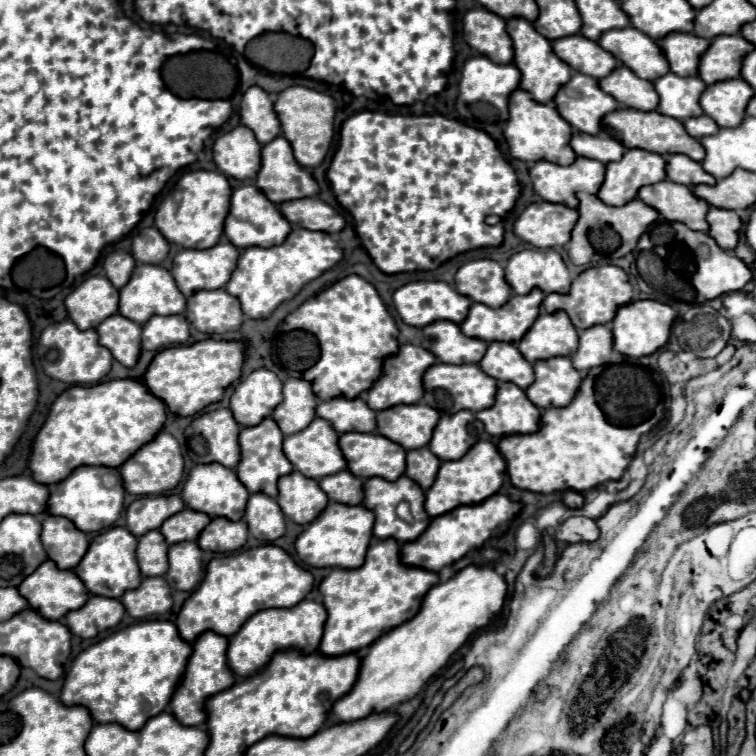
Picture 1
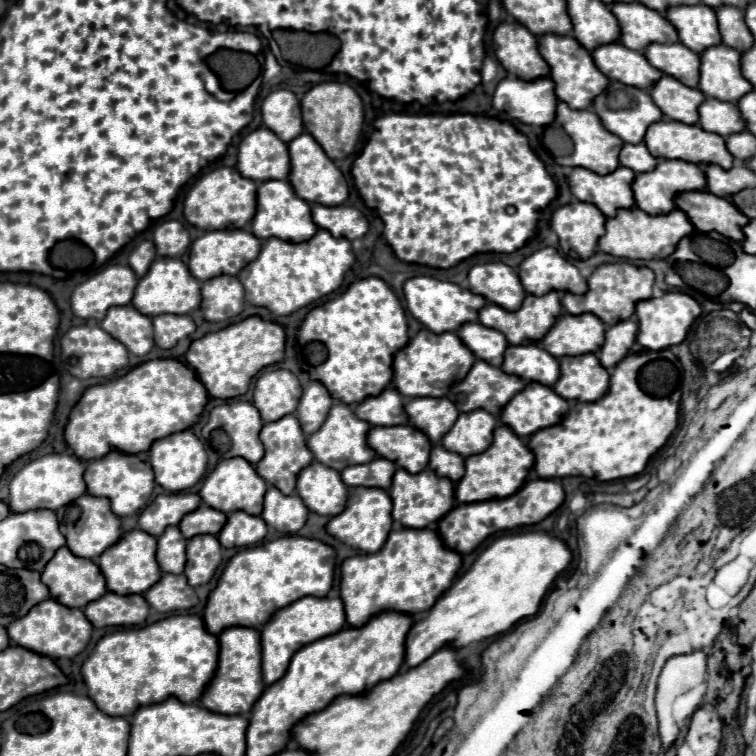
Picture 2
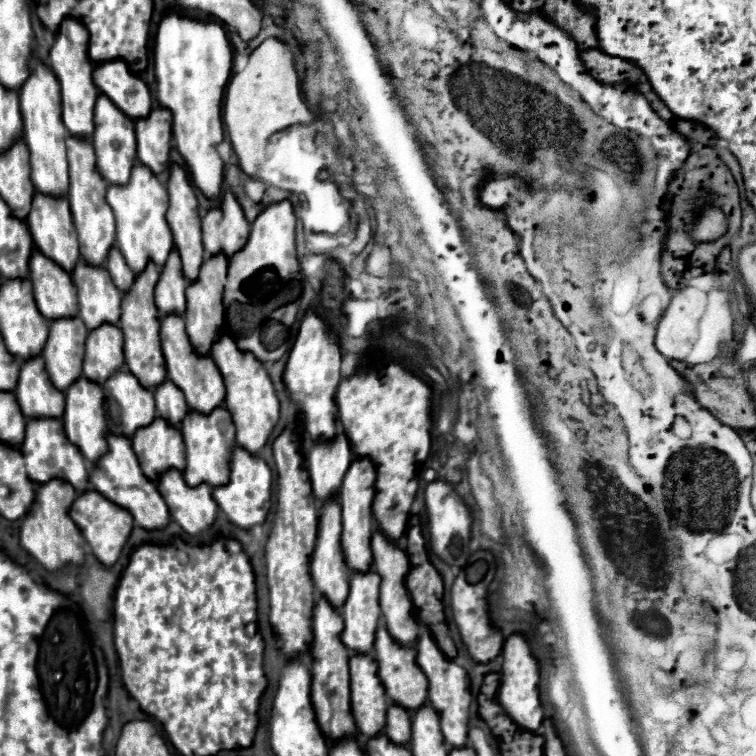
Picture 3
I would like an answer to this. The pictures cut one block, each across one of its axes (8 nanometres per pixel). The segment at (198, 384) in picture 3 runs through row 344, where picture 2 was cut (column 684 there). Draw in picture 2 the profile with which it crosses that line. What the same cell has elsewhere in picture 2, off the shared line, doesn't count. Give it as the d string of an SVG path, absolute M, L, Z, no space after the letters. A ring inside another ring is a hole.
M660 160L656 170L652 172L644 172L638 174L634 184L634 198L636 198L636 206L640 210L644 210L646 214L668 214L676 208L674 198L680 192L690 192L690 190L706 190L706 174L704 168L692 162L684 162L684 160Z

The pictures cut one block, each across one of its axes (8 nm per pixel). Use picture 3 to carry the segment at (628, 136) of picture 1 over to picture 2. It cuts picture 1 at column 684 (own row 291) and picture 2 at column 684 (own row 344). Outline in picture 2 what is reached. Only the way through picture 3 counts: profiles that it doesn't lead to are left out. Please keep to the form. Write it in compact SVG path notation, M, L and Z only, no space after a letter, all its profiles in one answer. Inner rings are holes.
M660 120L654 122L644 138L644 144L648 146L650 154L656 158L676 158L676 160L686 160L686 162L694 162L698 166L708 166L708 164L718 164L724 170L730 170L734 164L734 156L728 152L726 148L726 140L718 134L706 132L700 126L688 126L682 122L674 122L674 120Z

